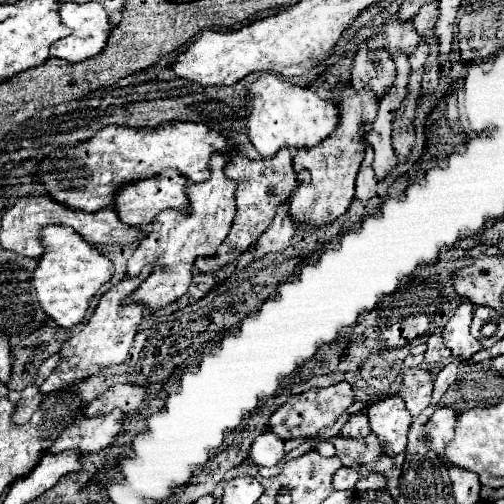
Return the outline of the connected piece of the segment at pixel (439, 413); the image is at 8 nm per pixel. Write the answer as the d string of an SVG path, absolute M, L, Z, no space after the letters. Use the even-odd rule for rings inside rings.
M438 407L436 413L432 415L430 423L426 425L428 433L428 443L432 449L442 457L444 445L454 437L454 423L456 423L456 413L450 407Z

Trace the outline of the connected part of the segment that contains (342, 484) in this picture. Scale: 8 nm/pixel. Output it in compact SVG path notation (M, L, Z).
M342 467L342 469L334 475L334 489L348 491L348 489L352 489L352 485L356 485L358 479L360 479L360 477L358 477L358 471L356 471L356 469Z

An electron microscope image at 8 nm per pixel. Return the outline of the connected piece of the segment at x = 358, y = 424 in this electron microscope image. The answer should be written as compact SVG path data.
M358 413L358 415L352 415L348 419L348 423L342 427L342 437L348 437L348 439L362 439L366 435L370 435L370 425L368 425L368 419L364 413Z

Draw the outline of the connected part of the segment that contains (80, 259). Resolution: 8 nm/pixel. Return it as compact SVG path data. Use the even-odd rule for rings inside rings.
M48 225L42 229L42 245L46 251L34 271L38 301L48 317L52 317L60 327L70 329L84 321L96 291L112 279L114 265L94 245L84 241L72 227Z

